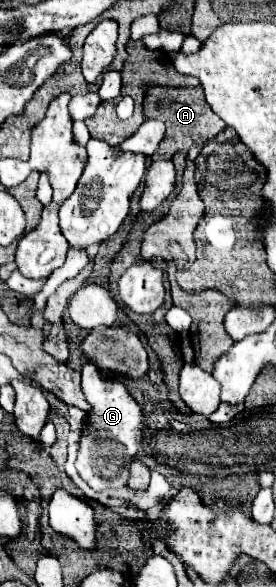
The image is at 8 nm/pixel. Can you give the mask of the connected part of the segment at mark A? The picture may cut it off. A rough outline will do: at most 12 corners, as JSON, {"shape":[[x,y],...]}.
{"shape":[[152,86],[144,116],[166,132],[152,160],[204,146],[226,124],[204,90]]}

